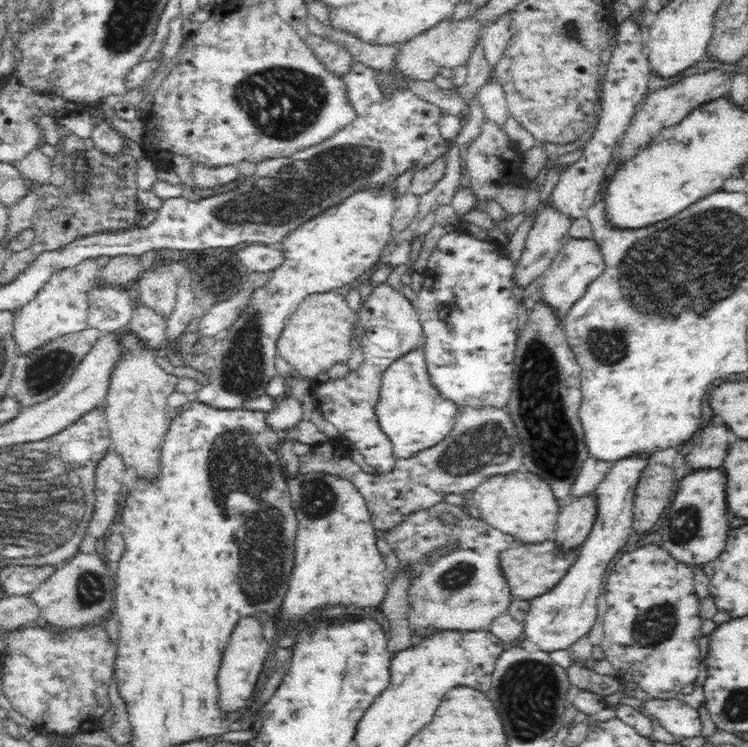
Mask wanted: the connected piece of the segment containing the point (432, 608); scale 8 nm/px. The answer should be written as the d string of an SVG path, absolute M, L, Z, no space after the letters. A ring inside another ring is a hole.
M444 500L429 509L413 512L383 534L400 562L400 569L410 567L413 579L408 589L407 613L410 628L420 639L444 630L489 630L492 621L507 612L514 597L500 569L499 554L517 546L513 536L465 514L460 505ZM442 513L452 513L452 526L441 520ZM438 547L446 547L446 554L431 556Z

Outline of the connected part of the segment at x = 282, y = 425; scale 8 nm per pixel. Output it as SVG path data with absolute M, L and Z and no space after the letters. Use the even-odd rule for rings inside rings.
M277 397L272 410L265 414L266 425L272 431L290 431L302 420L302 401L295 397Z

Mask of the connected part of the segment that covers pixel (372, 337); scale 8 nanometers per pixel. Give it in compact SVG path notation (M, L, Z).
M386 283L378 285L368 296L359 311L357 341L362 352L362 362L356 370L351 370L345 378L329 379L320 384L312 397L322 417L332 423L346 440L362 453L366 464L380 474L390 472L396 464L391 440L382 433L375 406L379 400L381 380L384 371L396 360L420 349L425 343L423 329L413 303L413 297L406 291L393 290Z

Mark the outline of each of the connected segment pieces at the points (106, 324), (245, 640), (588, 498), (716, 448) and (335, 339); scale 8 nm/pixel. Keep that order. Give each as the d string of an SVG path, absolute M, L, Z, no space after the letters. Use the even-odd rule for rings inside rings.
M98 285L90 292L88 327L102 334L124 330L133 314L134 291L130 287L104 288Z
M244 617L238 622L236 630L234 630L228 646L224 649L221 660L221 667L216 676L218 685L218 707L227 715L238 717L234 714L238 708L244 706L244 702L250 698L250 694L254 692L254 686L258 682L258 676L262 672L264 660L266 660L269 651L268 642L262 636L262 625L253 617Z
M595 494L572 497L570 501L560 505L553 541L562 550L579 550L592 530L596 515Z
M712 426L704 428L696 438L690 454L686 456L686 462L694 470L702 468L720 468L724 456L730 448L730 432L726 426Z
M324 292L308 296L298 306L276 340L276 351L294 370L296 375L313 379L331 366L347 363L353 350L350 339L354 325L354 312L340 294Z

